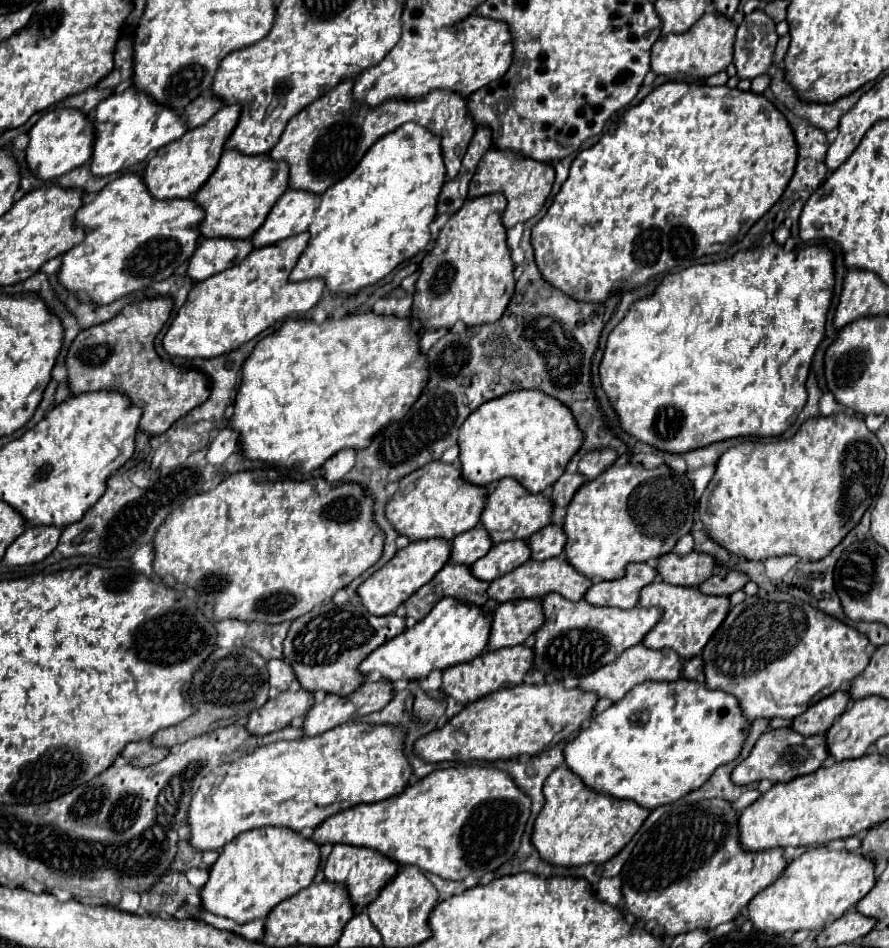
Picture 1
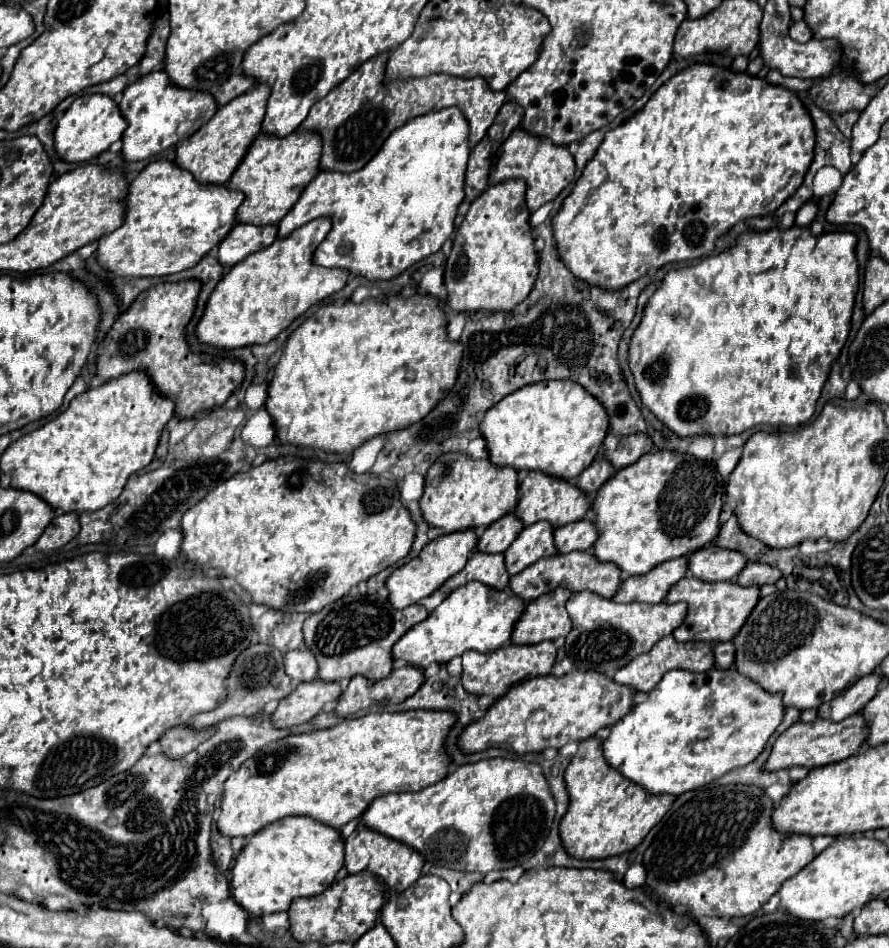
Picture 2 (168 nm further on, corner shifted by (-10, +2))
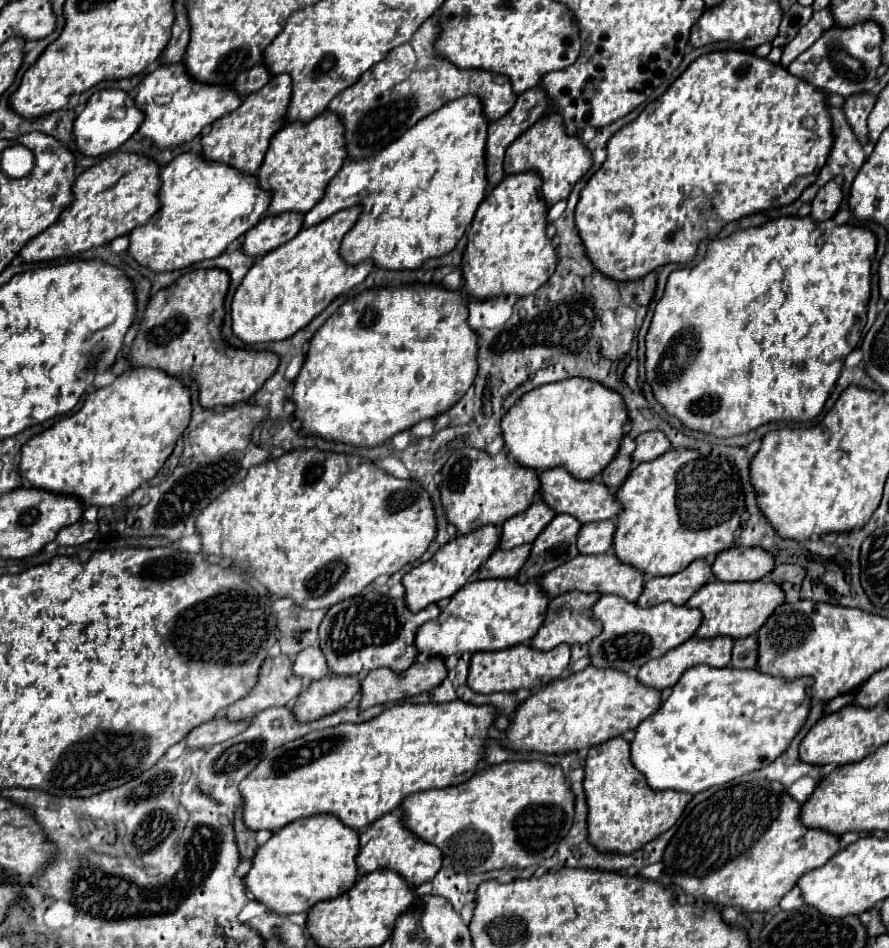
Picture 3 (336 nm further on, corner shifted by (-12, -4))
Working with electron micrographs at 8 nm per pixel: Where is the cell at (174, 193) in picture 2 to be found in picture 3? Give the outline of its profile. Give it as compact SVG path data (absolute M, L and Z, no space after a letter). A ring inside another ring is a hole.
M192 152L178 154L170 164L166 164L160 174L160 180L162 180L160 188L162 208L146 224L130 232L130 248L128 248L138 264L158 272L188 268L206 258L220 256L234 240L244 236L250 228L254 228L262 220L272 198L270 192L260 186L256 174L244 174L228 164L220 164L204 158L202 154Z

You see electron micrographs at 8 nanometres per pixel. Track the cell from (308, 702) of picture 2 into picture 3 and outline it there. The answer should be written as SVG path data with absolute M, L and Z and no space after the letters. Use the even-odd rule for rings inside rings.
M358 676L322 678L300 692L292 712L298 722L312 722L344 708L356 694L360 694Z

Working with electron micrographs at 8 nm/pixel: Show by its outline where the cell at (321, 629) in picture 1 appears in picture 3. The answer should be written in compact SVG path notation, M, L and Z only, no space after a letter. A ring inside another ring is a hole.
M366 590L360 596L348 598L328 608L320 624L320 648L332 674L368 674L380 666L390 666L396 672L404 672L420 654L414 644L418 628L438 614L438 604L430 604L420 612L410 612L404 598L390 598L386 594Z

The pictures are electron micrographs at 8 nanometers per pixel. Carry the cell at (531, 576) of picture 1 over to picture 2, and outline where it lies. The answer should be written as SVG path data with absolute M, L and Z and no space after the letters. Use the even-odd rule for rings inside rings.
M570 552L570 554L556 554L550 558L542 558L538 562L534 562L532 566L524 568L520 574L510 578L510 590L514 596L522 598L524 602L530 602L546 592L552 592L554 588L568 588L570 592L582 592L582 590L590 590L598 596L604 598L612 598L614 592L618 590L620 584L620 570L610 564L610 562L600 562L594 558L592 552Z

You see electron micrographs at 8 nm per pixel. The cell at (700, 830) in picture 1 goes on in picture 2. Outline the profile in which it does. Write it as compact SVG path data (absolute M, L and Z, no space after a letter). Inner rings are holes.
M714 786L698 790L686 804L670 814L660 832L654 836L652 844L644 852L644 868L648 872L646 886L652 894L666 902L670 908L686 906L688 916L698 922L702 916L718 916L718 918L738 918L756 914L772 894L776 894L784 880L798 874L812 858L812 838L802 834L780 834L774 830L770 816L774 810L774 802L764 796L762 788L756 786Z

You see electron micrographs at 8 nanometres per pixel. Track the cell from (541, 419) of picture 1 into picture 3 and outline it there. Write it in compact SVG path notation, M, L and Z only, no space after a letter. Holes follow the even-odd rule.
M574 376L568 380L538 386L532 392L524 394L504 416L502 434L506 440L508 454L516 462L522 462L522 466L528 466L534 470L562 466L570 474L574 474L578 480L592 480L598 474L602 474L602 470L614 460L614 456L620 448L620 442L624 438L626 422L628 422L628 412L626 412L626 404L624 404L620 392L616 392L600 382Z

